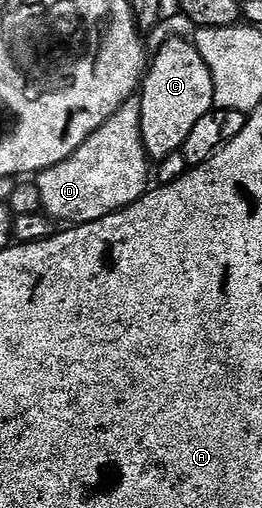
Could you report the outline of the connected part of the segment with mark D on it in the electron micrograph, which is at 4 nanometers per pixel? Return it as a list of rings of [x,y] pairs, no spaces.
[[[132,99],[125,102],[112,117],[107,118],[107,122],[104,125],[97,127],[97,131],[93,131],[93,135],[89,135],[89,139],[85,139],[85,143],[81,143],[81,147],[77,147],[77,151],[73,151],[73,155],[69,155],[69,159],[65,159],[48,169],[42,169],[34,178],[37,191],[41,191],[42,212],[46,213],[56,223],[67,221],[63,223],[66,223],[68,226],[84,225],[85,223],[93,223],[97,219],[105,219],[105,215],[113,215],[117,211],[129,207],[134,201],[141,199],[144,193],[148,192],[149,184],[147,185],[147,177],[149,181],[149,169],[147,173],[147,164],[149,164],[149,158],[143,146],[143,132],[141,131],[141,103],[137,99]]]

